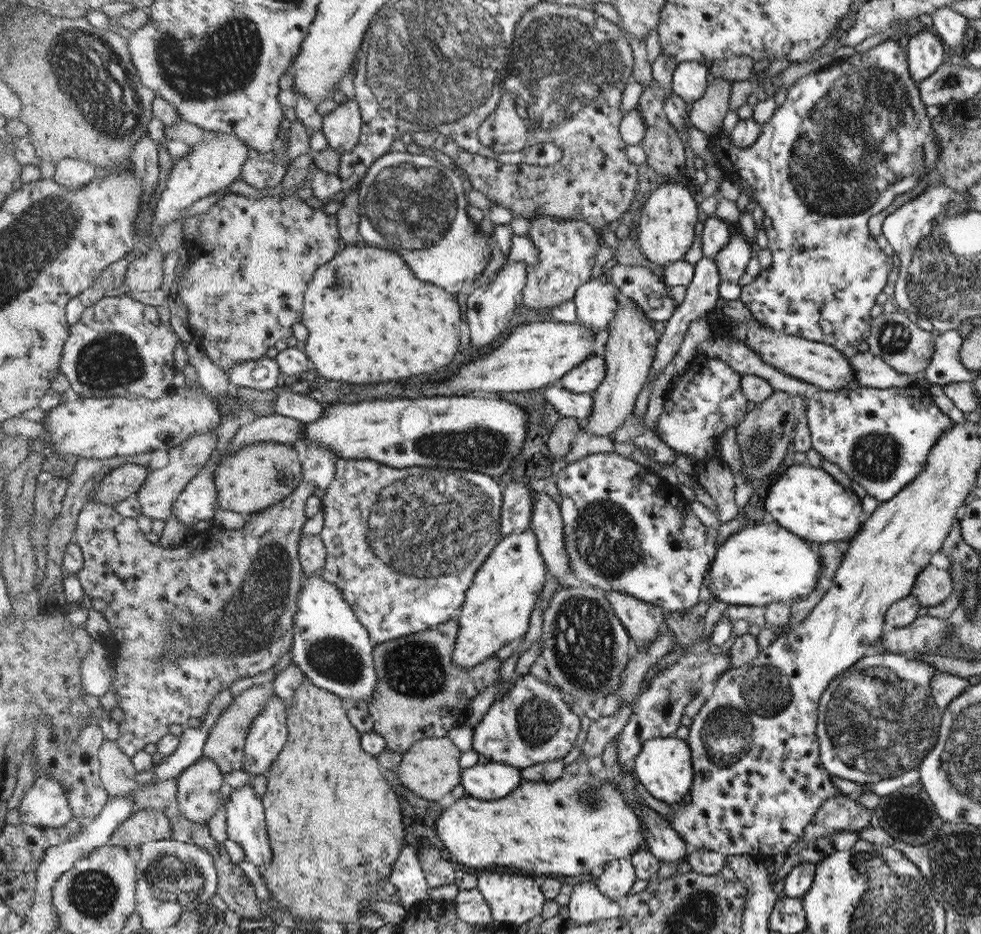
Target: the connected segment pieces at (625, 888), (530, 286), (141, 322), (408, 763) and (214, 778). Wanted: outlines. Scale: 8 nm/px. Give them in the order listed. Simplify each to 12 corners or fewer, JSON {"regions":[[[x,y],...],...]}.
{"regions":[[[631,860],[610,862],[598,874],[597,887],[618,901],[637,879]],[[538,215],[520,302],[550,311],[590,278],[589,222]],[[107,296],[71,326],[61,373],[86,398],[174,388],[178,333]],[[426,737],[401,755],[404,787],[442,802],[460,784],[460,748]],[[206,756],[181,774],[178,804],[210,824],[226,806],[224,774]]]}

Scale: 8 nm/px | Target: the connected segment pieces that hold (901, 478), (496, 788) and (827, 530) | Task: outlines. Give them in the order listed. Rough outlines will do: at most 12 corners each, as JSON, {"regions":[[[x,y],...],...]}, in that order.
{"regions":[[[916,383],[820,390],[812,449],[894,499],[954,424]],[[489,761],[464,769],[467,797],[496,801],[517,790],[521,769]],[[793,464],[768,488],[774,521],[808,542],[852,540],[862,500]]]}

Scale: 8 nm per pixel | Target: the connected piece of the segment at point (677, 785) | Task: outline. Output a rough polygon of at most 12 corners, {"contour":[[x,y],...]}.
{"contour":[[653,738],[632,770],[648,793],[678,805],[693,785],[688,745]]}

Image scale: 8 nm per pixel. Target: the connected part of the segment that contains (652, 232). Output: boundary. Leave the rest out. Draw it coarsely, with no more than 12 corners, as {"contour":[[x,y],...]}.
{"contour":[[666,179],[640,212],[637,243],[661,268],[694,242],[698,204]]}

